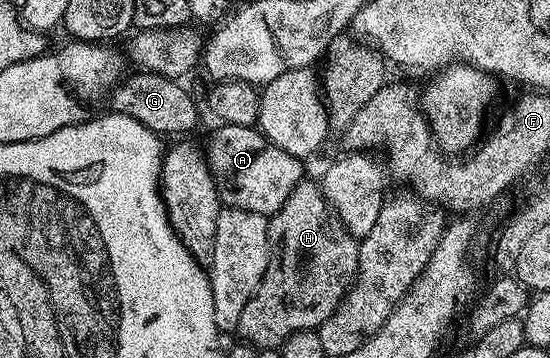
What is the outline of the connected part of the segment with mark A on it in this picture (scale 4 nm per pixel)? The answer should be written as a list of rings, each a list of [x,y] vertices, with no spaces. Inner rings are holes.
[[[224,123],[215,128],[210,135],[210,144],[207,145],[206,151],[204,150],[204,158],[210,165],[219,200],[227,207],[239,207],[248,213],[260,213],[267,217],[274,215],[282,208],[284,201],[288,201],[292,189],[296,189],[296,185],[303,182],[303,160],[292,157],[290,153],[284,153],[282,149],[276,149],[262,136],[257,126],[245,127]]]

